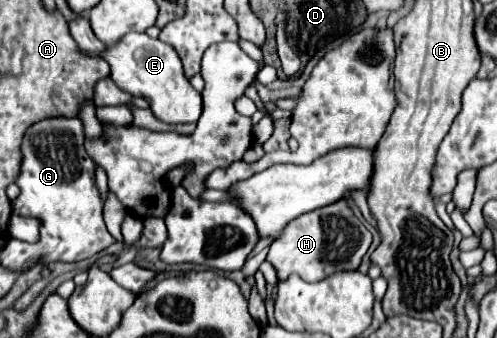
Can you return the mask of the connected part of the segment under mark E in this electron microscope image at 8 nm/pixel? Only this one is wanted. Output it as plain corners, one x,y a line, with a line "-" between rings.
127,33
121,41
117,41
117,45
105,47
105,53
85,53
85,51
81,51
81,53
89,55
89,57
105,59
111,65
111,79
115,81
115,85
121,91
125,91
125,93
129,93
133,97
147,99
151,103
153,115
159,121
165,121
165,123
197,123
197,119
201,115
201,93
191,87
191,83
183,75
179,55
167,43
163,43
159,39
153,39
149,35
145,35
145,33

